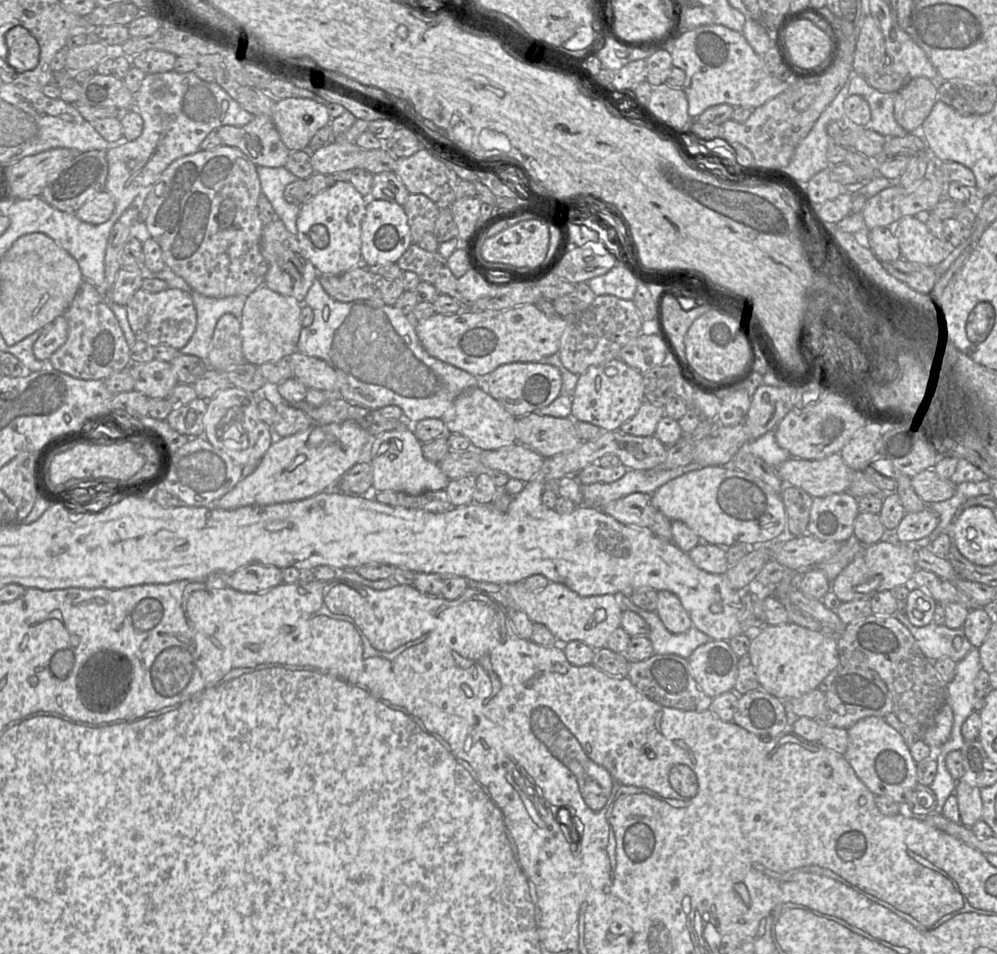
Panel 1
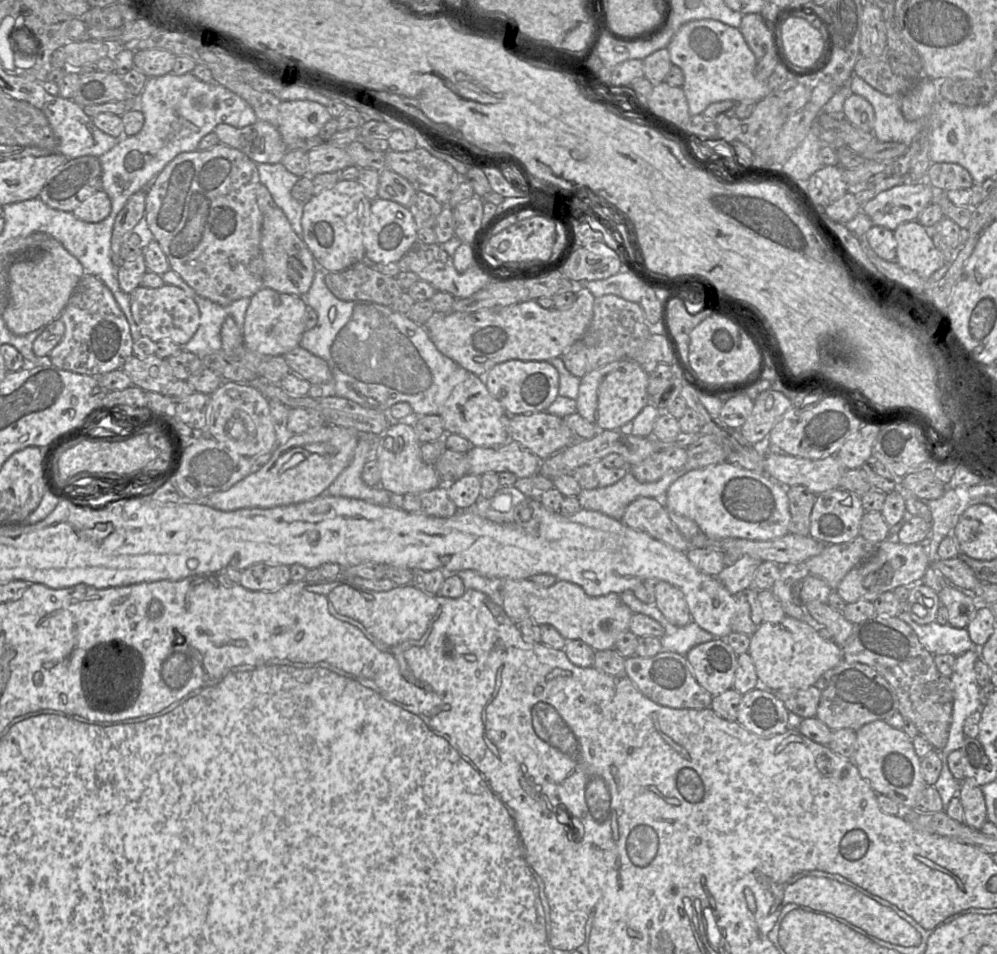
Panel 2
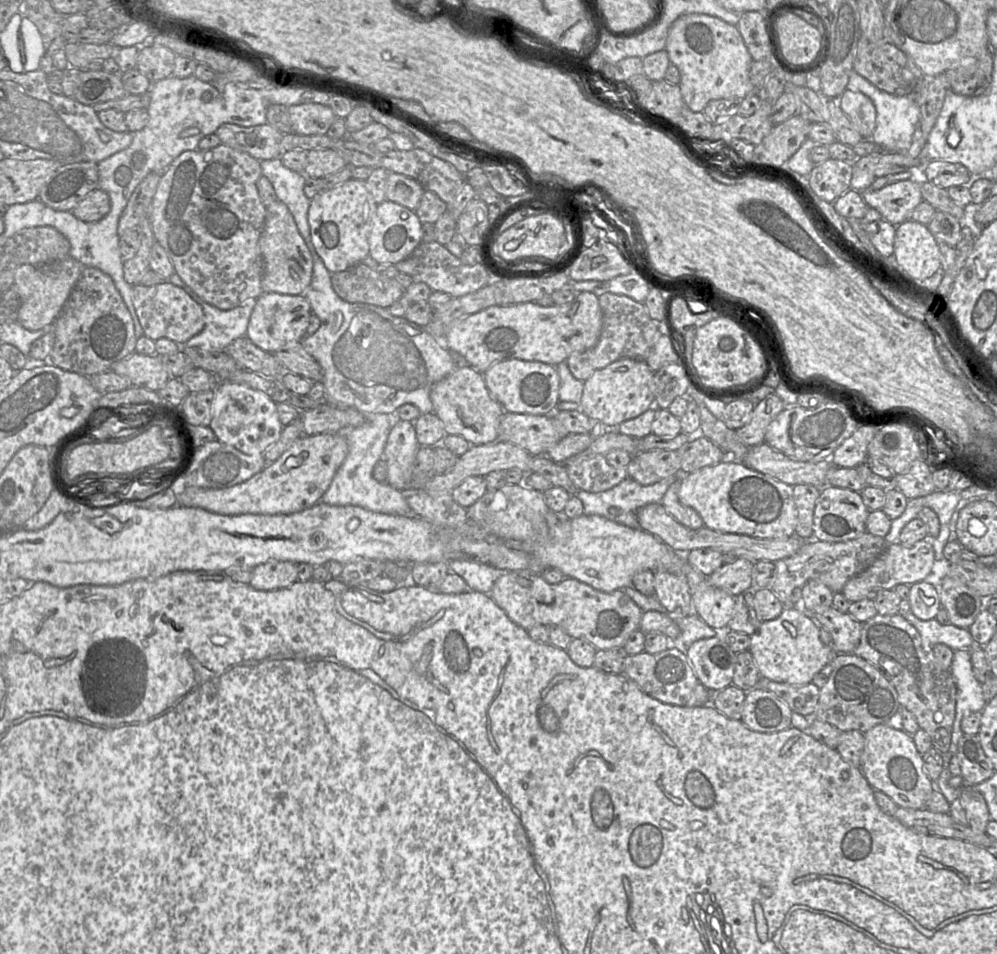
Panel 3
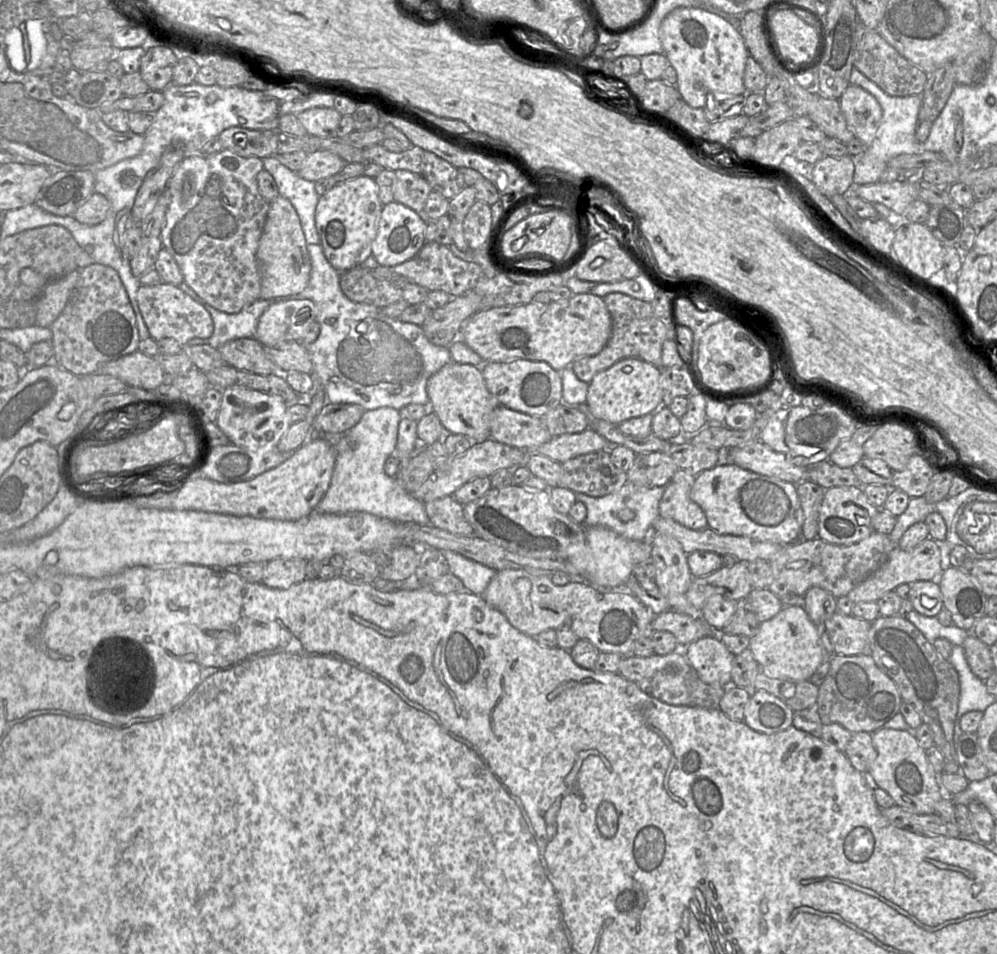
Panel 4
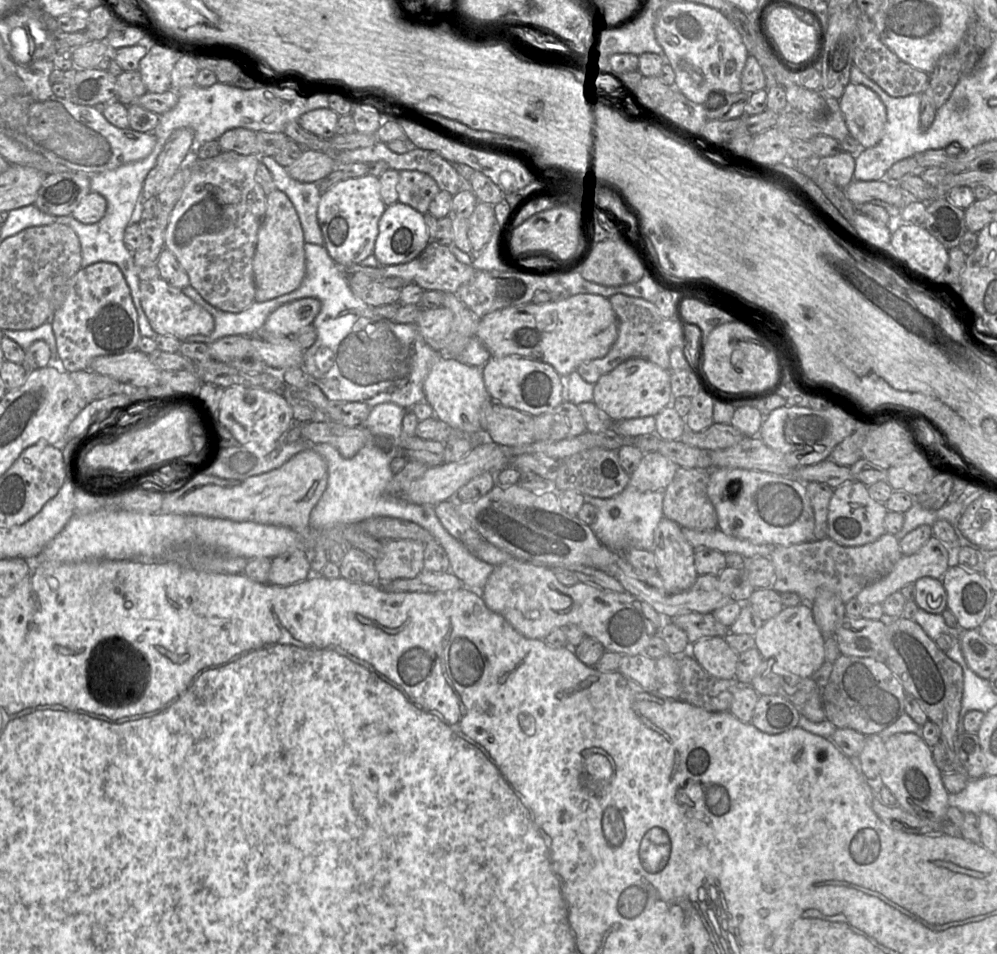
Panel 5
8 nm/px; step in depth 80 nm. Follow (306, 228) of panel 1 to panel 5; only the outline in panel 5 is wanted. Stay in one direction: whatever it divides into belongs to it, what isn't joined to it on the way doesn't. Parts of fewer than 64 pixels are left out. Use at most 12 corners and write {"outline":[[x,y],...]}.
{"outline":[[379,177],[342,179],[317,218],[336,264],[374,251],[386,205]]}

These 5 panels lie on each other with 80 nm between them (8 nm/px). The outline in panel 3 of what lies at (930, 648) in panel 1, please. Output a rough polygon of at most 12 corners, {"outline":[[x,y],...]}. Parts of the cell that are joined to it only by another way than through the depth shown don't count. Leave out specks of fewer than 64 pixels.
{"outline":[[911,611],[903,617],[930,647],[945,644],[955,651],[976,644],[967,628],[920,620]]}

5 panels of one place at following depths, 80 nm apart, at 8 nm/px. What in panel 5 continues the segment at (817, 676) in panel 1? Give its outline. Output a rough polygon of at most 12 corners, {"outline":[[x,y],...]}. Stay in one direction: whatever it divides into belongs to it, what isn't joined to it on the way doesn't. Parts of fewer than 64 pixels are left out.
{"outline":[[811,606],[784,607],[755,635],[764,660],[801,677],[825,662]]}

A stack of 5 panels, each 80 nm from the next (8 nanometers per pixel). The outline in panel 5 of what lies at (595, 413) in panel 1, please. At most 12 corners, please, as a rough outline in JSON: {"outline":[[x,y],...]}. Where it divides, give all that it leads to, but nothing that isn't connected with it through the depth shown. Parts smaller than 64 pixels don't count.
{"outline":[[630,358],[599,378],[592,401],[616,422],[656,416],[670,370]]}

